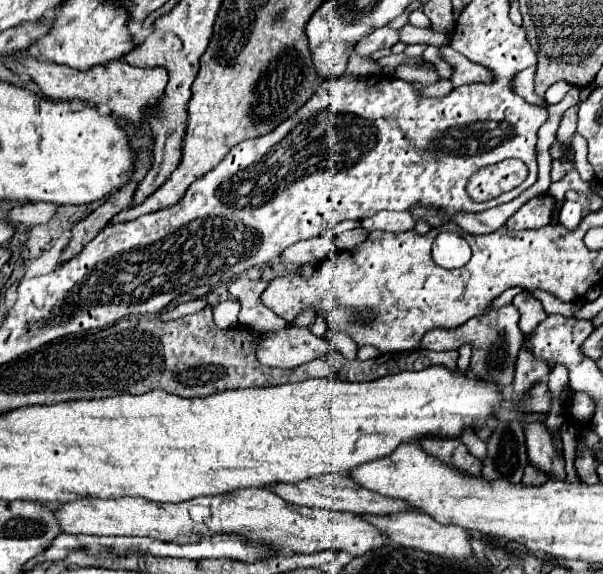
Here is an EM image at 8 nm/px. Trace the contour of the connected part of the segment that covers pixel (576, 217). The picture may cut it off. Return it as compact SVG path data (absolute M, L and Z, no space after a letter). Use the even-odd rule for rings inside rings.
M566 202L560 210L560 224L568 230L574 230L582 222L582 208L578 202Z

